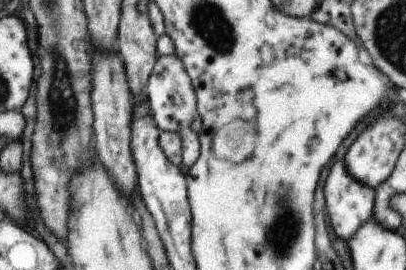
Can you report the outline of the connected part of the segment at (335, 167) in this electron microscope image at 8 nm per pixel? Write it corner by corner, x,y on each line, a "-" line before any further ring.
342,159
334,160
328,167
328,175
324,179
323,199
326,205
326,220
331,236
337,242
346,242
354,233
374,215
375,189
362,185
360,181
348,175

